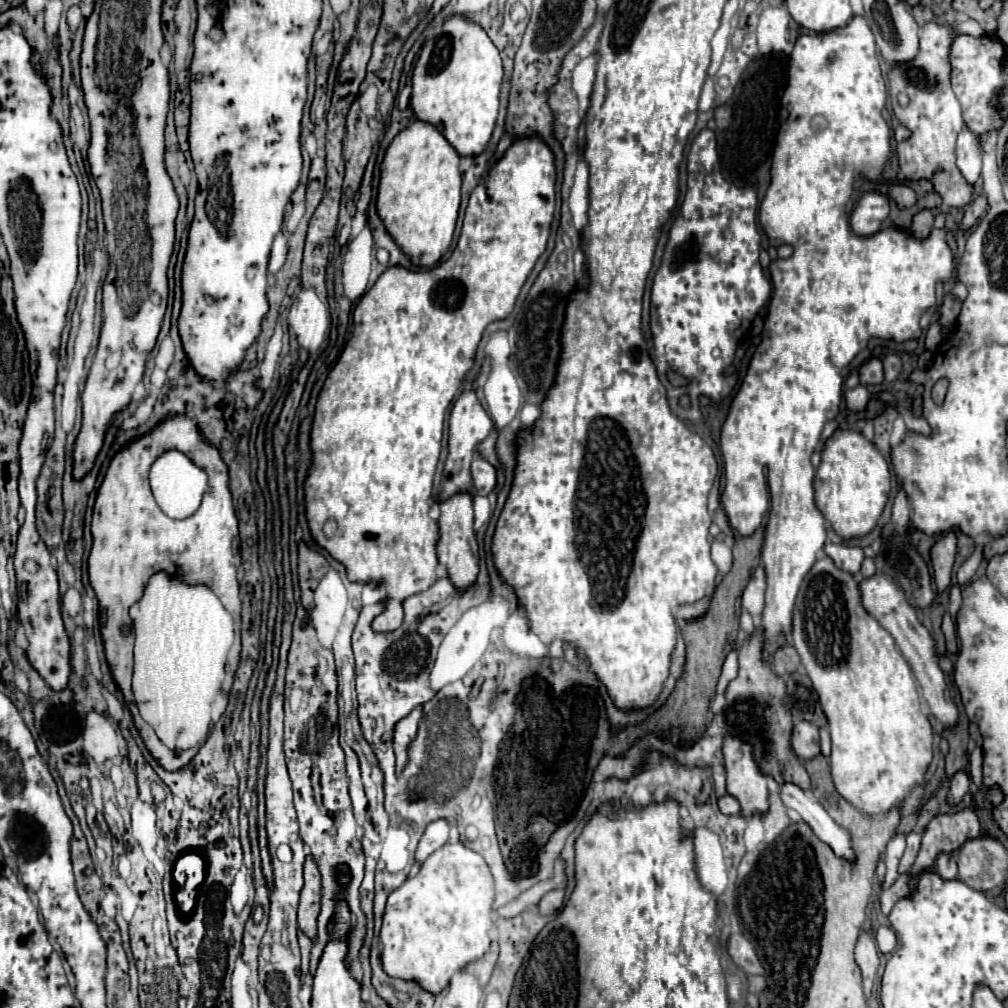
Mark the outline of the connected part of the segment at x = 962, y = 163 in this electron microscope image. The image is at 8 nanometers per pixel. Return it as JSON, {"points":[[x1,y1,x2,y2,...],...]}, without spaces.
{"points":[[964,127,958,135,958,145,956,145,956,157,958,157,958,167,964,173,968,183,976,183,980,177,982,169,982,145,980,145,980,135,970,133,968,127]]}

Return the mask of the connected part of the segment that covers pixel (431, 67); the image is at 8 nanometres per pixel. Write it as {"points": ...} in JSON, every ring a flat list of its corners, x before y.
{"points":[[464,15,450,17,442,35,426,41,412,75,410,107,420,121,436,125,460,155,478,155,492,137,502,85,502,57,482,25]]}

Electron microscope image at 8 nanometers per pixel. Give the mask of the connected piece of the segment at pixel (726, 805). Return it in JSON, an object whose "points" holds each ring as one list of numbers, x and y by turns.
{"points":[[732,795,720,797,720,799,718,799,718,807,720,807,720,811,726,813,726,815,736,815,736,813,740,813,740,803,738,803,738,799,732,797]]}

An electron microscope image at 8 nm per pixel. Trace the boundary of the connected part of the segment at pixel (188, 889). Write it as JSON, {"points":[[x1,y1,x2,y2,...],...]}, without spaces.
{"points":[[186,851,174,865,174,889,178,895,178,905,188,911,194,905,196,889,206,875,204,857,196,851]]}

